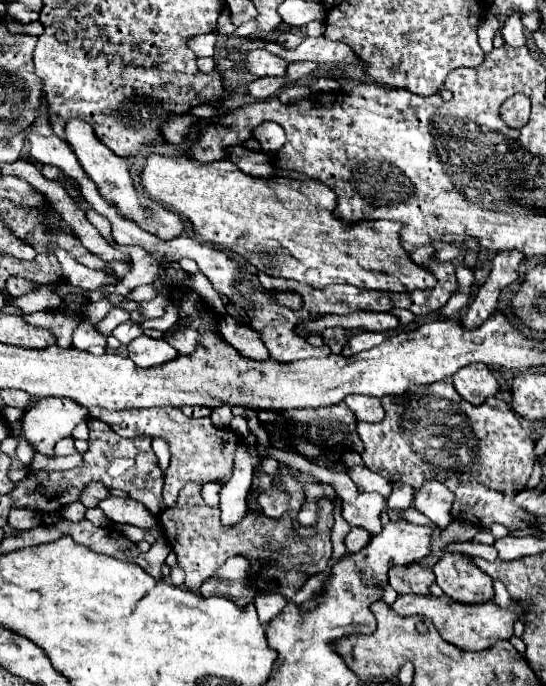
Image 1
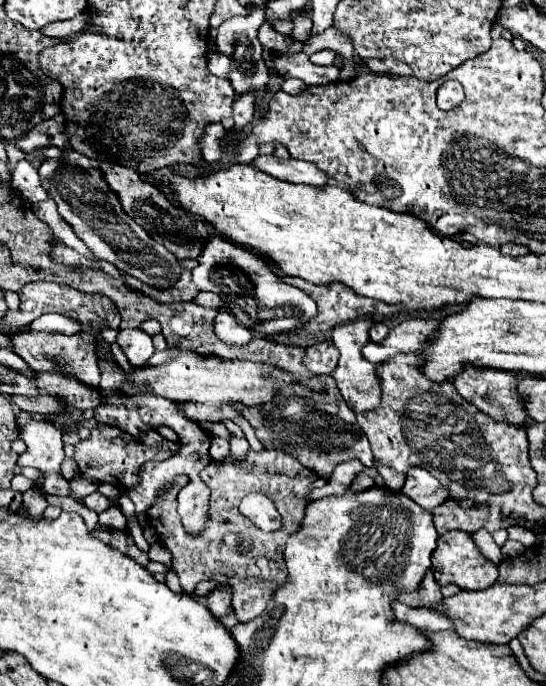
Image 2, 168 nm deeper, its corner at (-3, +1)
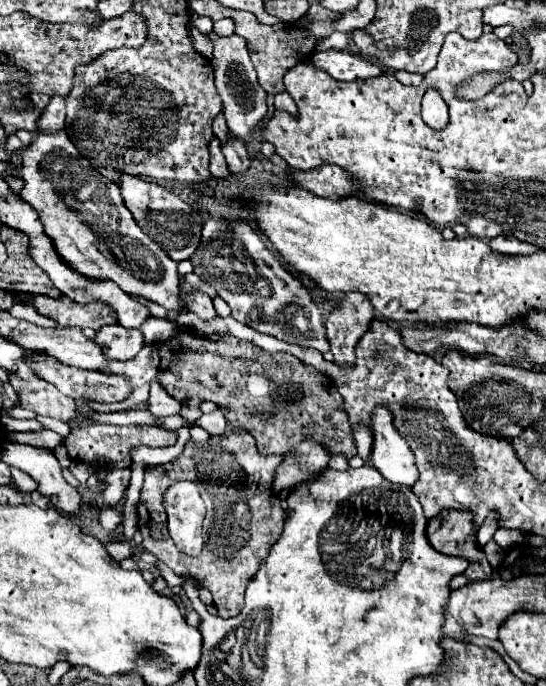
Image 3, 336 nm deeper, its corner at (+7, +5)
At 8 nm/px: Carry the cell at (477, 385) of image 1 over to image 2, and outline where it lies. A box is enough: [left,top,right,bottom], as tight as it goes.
[453,365,527,427]

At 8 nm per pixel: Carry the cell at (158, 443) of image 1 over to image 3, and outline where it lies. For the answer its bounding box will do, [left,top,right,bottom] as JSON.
[147,379,181,419]

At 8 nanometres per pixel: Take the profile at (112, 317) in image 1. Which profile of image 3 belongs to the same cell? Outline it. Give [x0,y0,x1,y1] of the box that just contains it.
[25,349,131,403]

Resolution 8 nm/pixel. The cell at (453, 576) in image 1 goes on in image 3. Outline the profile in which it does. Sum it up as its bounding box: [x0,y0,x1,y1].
[427,511,493,581]

